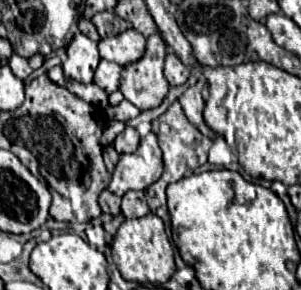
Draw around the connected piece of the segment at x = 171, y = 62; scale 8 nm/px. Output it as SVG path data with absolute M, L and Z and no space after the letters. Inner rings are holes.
M167 54L167 58L165 58L165 78L167 78L167 82L171 86L179 86L179 84L185 84L189 76L191 76L191 70L175 54Z

